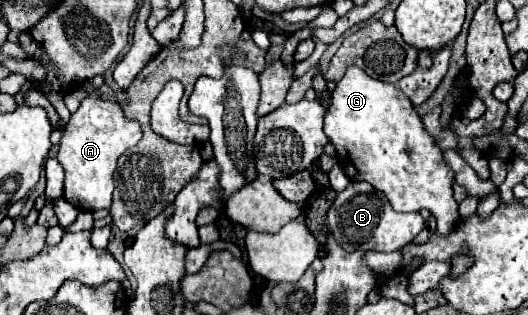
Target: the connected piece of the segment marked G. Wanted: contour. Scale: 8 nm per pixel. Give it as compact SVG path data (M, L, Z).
M349 67L343 79L331 93L331 105L325 115L325 135L337 149L337 161L351 181L367 181L375 189L383 191L395 211L419 211L429 209L437 222L437 233L447 237L459 221L457 201L453 199L453 171L443 161L441 149L435 145L433 137L425 131L421 117L413 109L411 101L391 83L369 77L359 67Z

